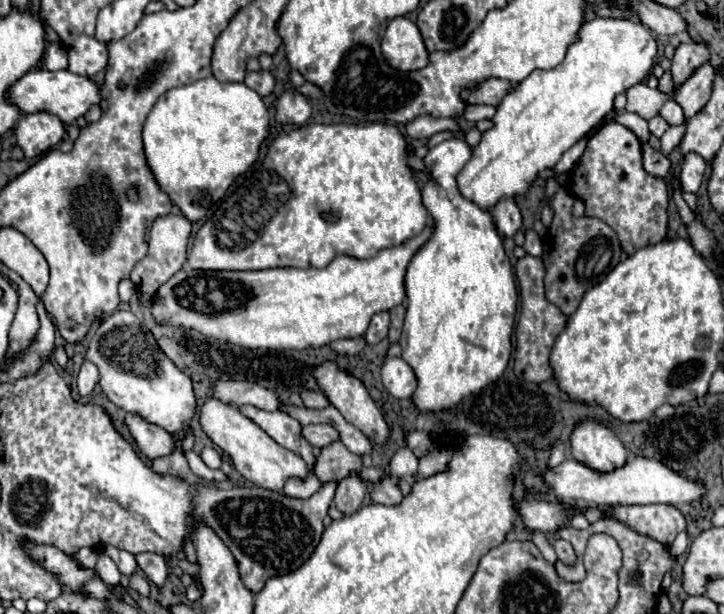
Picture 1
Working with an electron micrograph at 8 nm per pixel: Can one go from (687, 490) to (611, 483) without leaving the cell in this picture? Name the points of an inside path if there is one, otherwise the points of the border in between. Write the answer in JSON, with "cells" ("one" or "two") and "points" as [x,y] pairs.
{"cells":"one","points":[[649,482]]}

